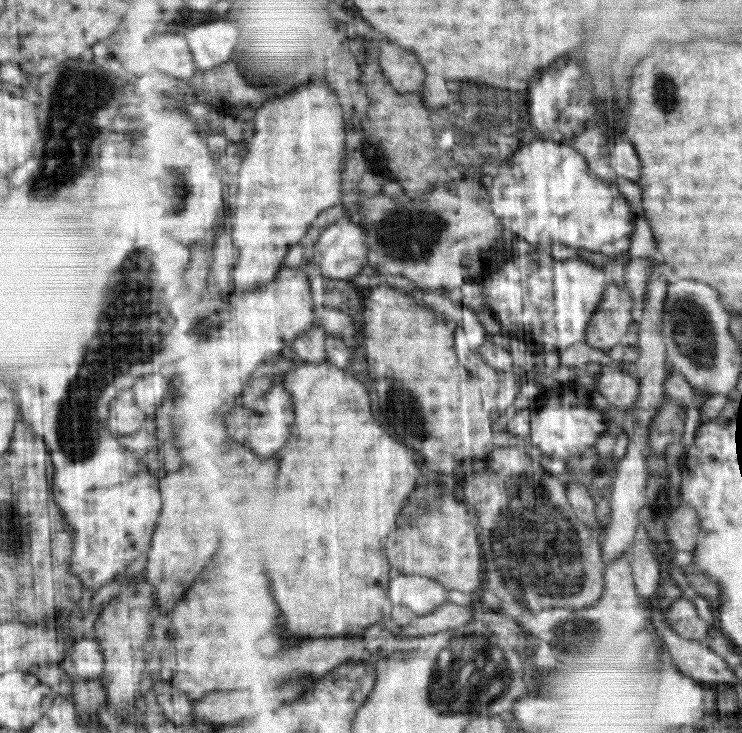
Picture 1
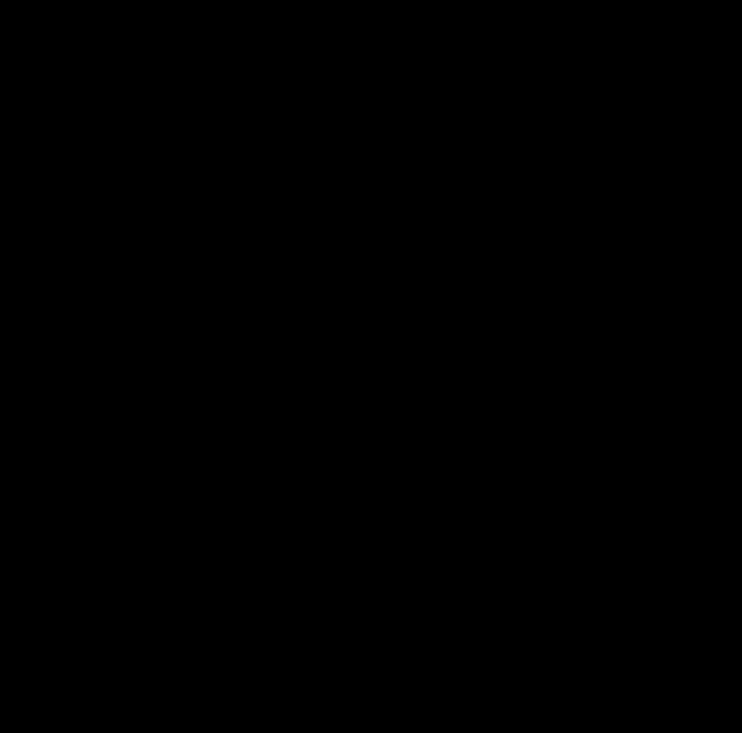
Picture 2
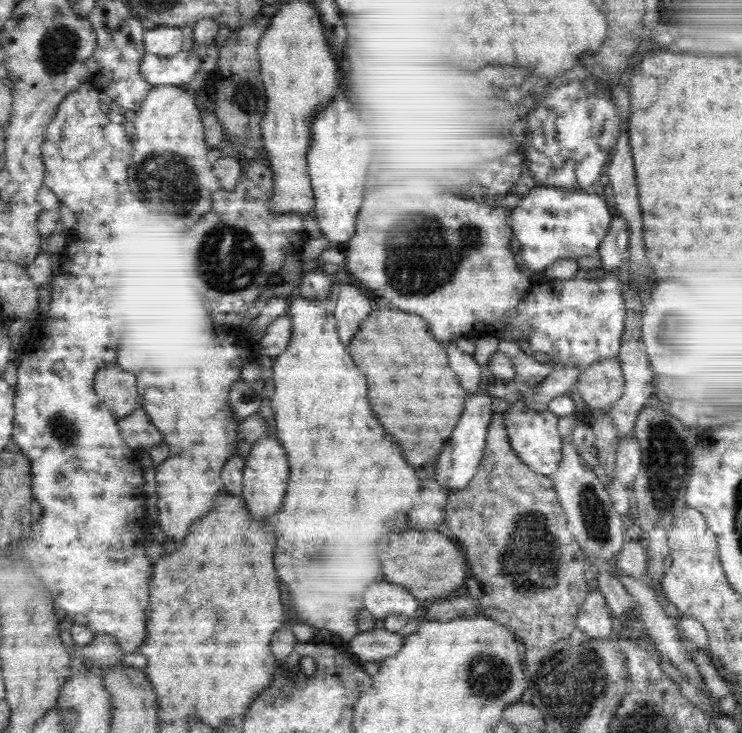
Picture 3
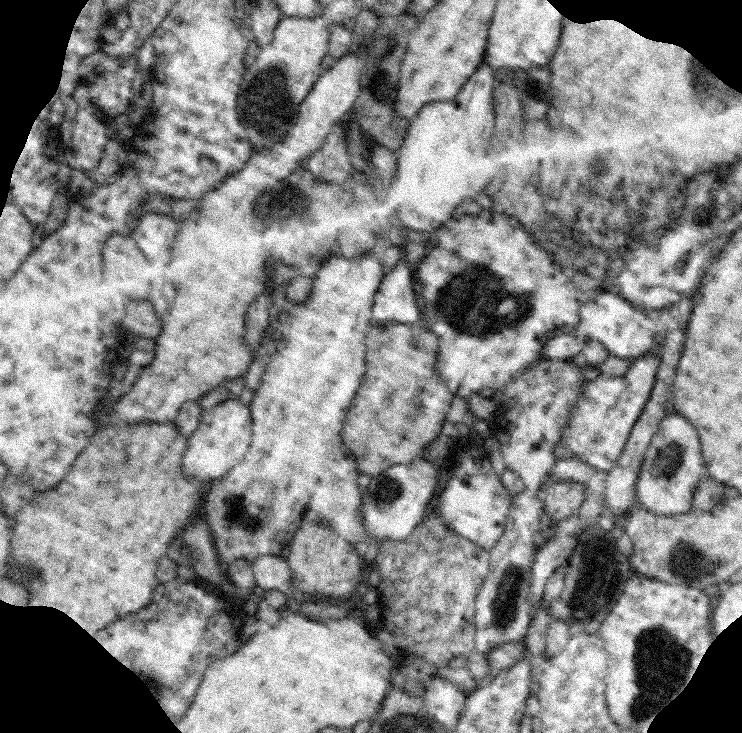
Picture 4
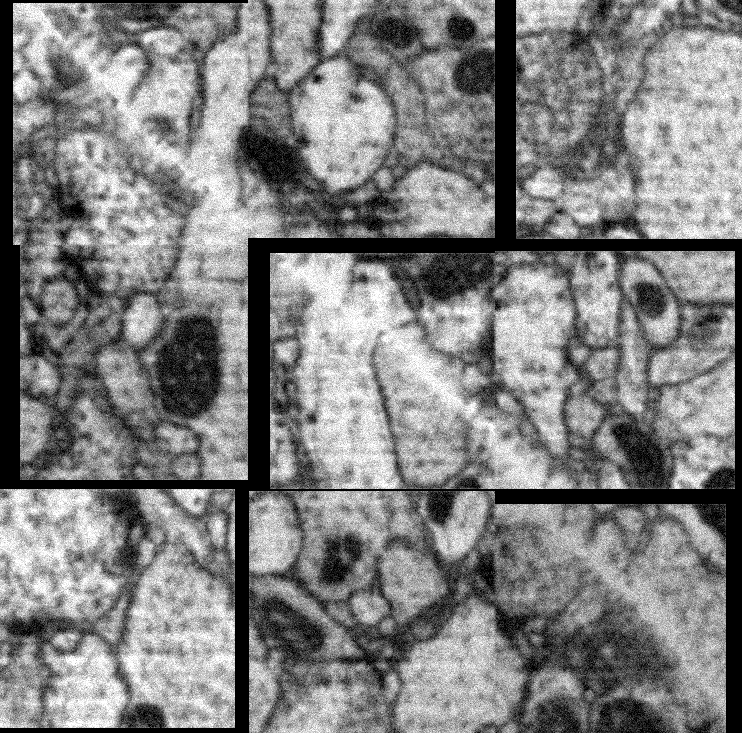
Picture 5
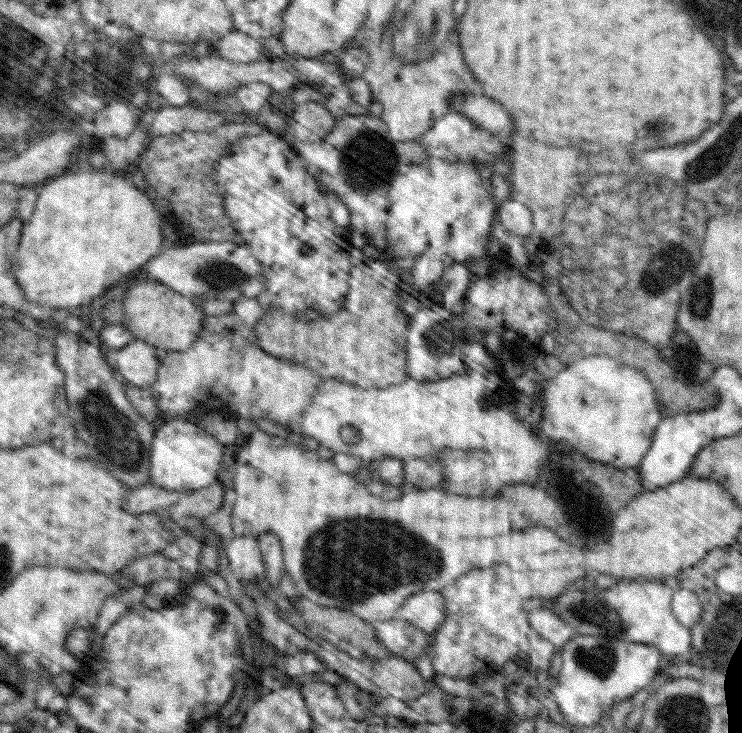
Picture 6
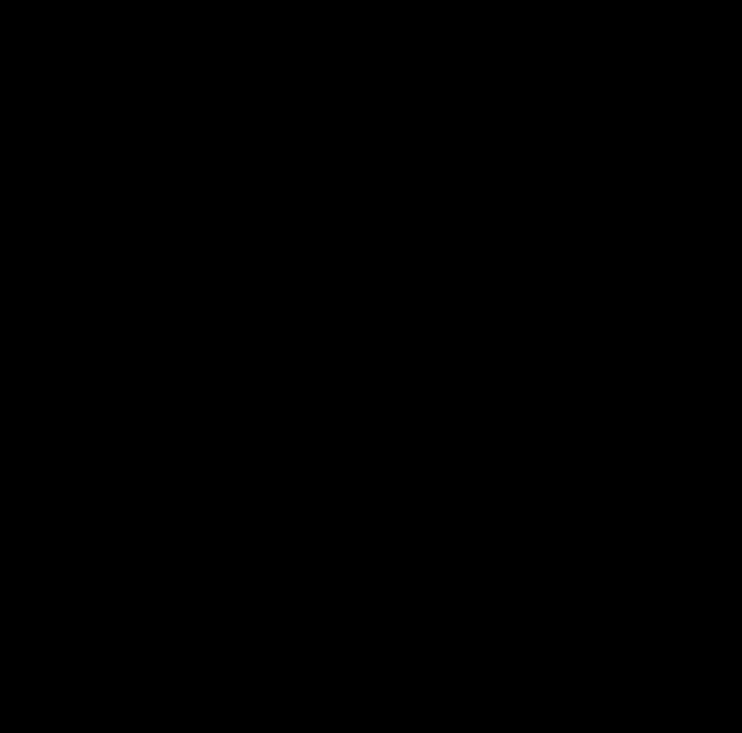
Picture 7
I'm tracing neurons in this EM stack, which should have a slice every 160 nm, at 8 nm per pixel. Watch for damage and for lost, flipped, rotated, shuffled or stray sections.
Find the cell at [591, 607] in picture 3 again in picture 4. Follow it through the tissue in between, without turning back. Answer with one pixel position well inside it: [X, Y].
[445, 702]

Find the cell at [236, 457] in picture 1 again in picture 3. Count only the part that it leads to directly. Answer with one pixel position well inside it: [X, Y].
[214, 605]

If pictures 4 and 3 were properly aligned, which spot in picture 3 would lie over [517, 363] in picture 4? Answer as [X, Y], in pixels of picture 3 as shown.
[494, 301]

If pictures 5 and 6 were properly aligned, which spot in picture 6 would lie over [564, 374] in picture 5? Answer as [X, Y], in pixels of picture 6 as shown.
[368, 141]

